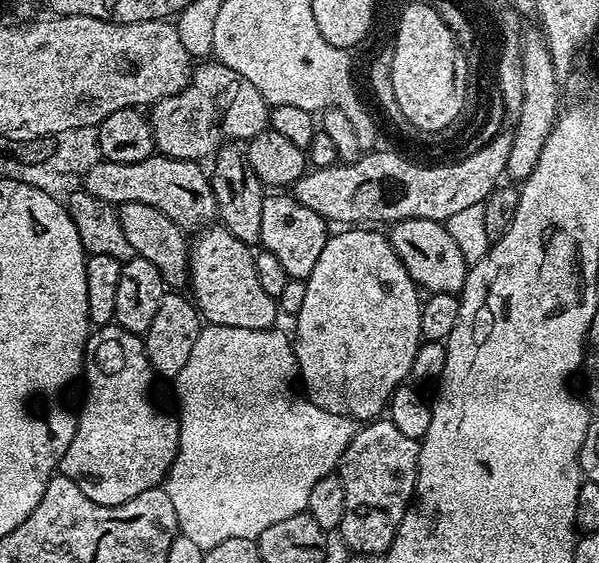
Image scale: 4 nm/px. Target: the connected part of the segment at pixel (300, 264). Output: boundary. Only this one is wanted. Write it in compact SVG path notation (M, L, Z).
M268 193L262 201L262 231L259 246L263 250L274 253L278 257L278 262L282 264L282 269L286 269L289 279L307 280L310 273L314 273L314 265L318 265L318 257L322 254L322 249L326 249L326 241L330 234L330 224L314 209L306 209L290 193Z

